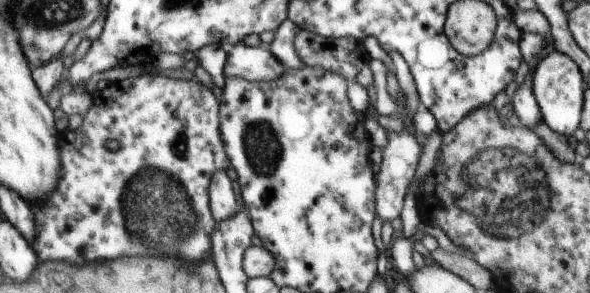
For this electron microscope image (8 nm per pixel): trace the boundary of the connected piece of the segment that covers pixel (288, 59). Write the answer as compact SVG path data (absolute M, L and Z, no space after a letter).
M287 18L274 31L274 39L268 46L268 49L275 54L275 57L284 65L287 71L298 70L305 66L294 48L294 39L298 31L301 31L301 29Z

